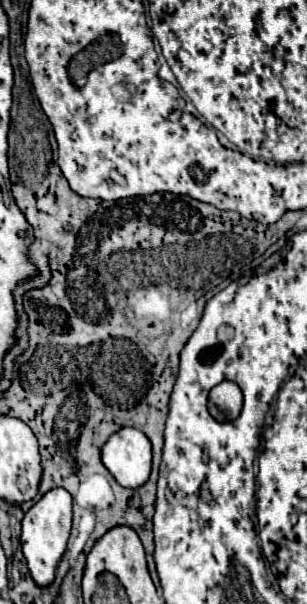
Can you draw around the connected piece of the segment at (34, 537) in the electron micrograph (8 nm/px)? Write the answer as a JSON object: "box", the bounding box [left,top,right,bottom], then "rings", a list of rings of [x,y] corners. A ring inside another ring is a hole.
{"box":[21,489,73,587],"rings":[[[51,489],[37,501],[23,517],[21,525],[21,545],[23,545],[23,555],[27,559],[29,571],[35,579],[37,585],[45,587],[53,581],[55,577],[55,567],[65,551],[69,531],[71,531],[71,515],[73,515],[73,497],[67,489]]]}

